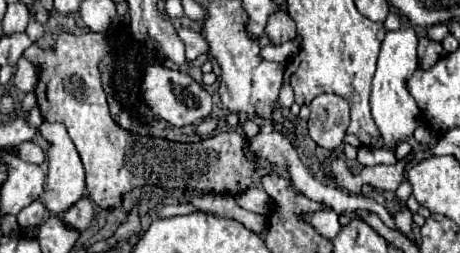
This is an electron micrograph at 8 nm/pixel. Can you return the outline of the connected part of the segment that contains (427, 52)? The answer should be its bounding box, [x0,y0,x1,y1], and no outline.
[418,37,444,69]

